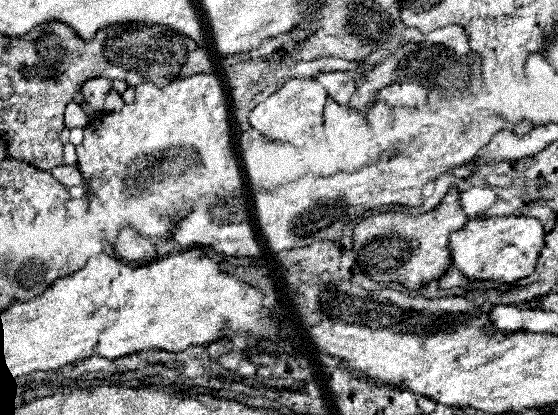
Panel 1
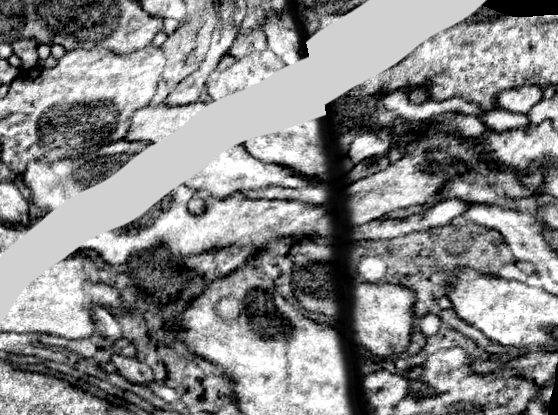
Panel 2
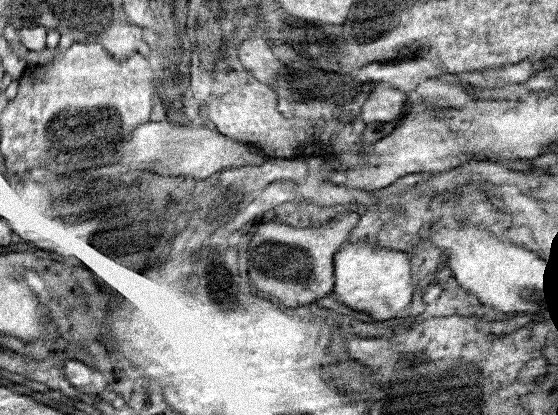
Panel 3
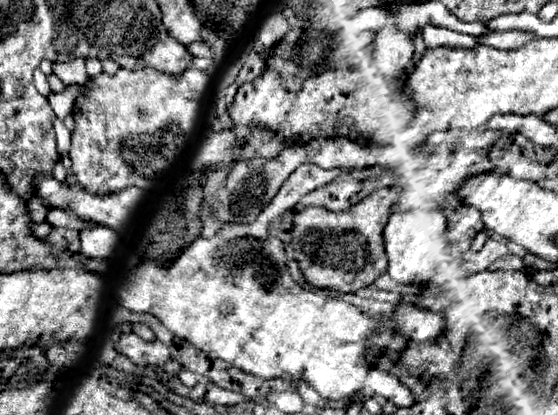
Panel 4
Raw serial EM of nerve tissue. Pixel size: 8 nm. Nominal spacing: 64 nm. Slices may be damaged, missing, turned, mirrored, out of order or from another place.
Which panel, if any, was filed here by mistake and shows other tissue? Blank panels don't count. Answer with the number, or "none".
none

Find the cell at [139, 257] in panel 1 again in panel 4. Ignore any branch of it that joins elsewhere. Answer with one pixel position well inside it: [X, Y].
[99, 242]

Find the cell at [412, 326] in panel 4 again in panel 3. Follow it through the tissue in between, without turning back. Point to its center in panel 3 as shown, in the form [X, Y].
[373, 353]

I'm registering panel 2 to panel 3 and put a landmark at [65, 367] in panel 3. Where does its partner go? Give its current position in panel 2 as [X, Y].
[113, 361]

